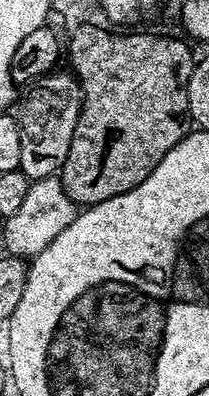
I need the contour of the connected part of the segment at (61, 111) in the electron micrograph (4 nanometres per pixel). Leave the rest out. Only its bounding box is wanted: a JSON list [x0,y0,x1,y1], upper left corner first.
[19,70,81,182]

